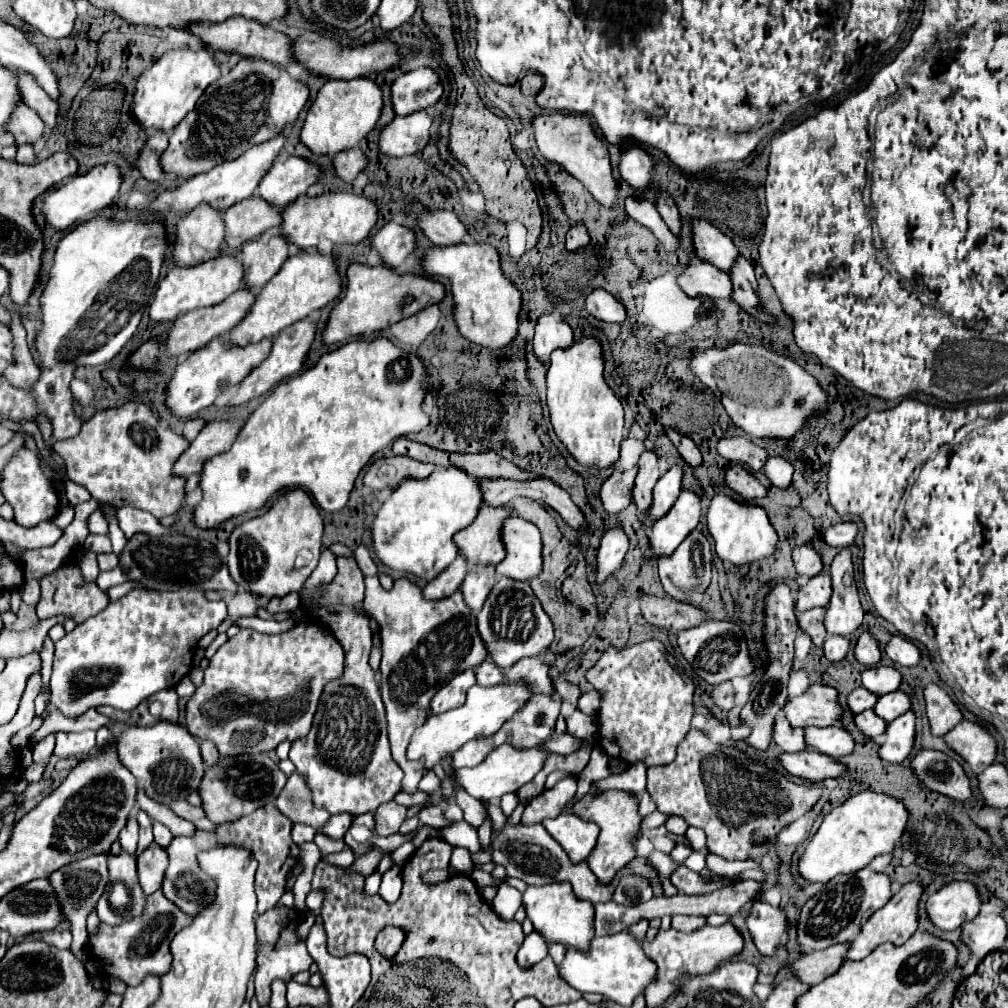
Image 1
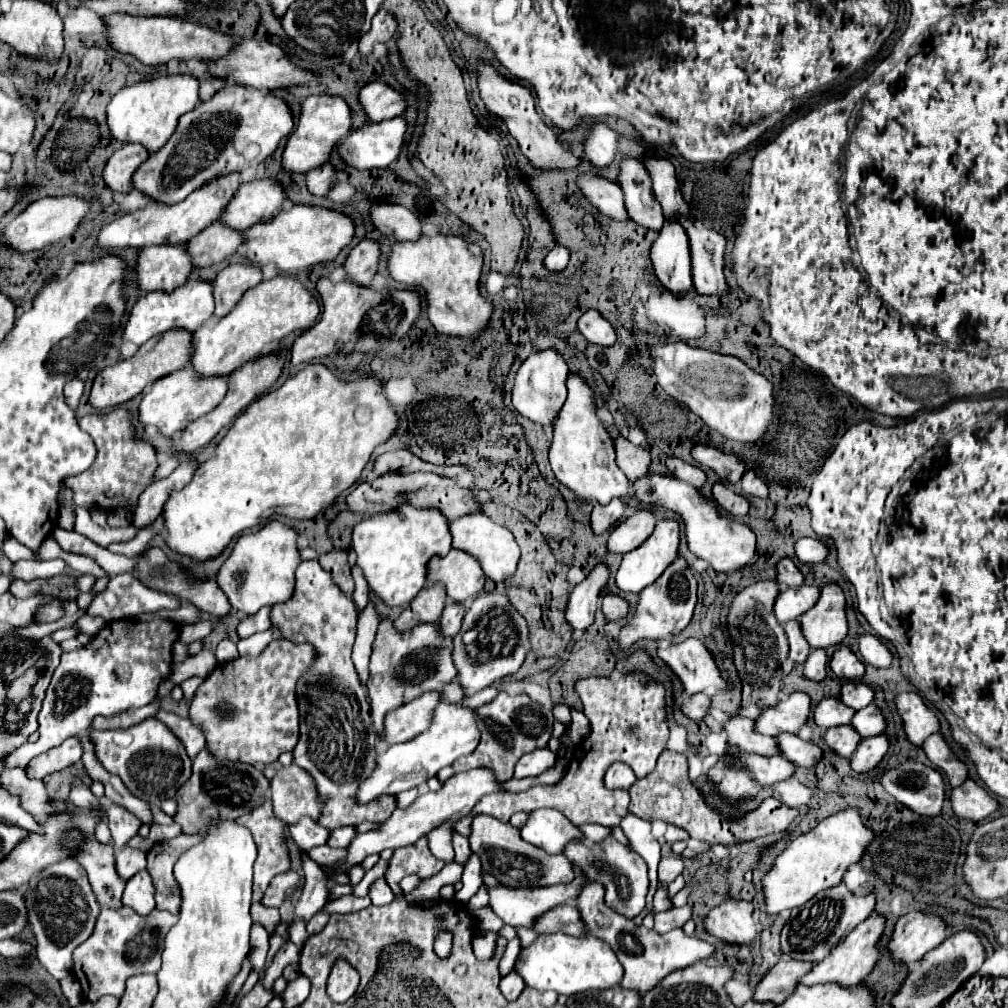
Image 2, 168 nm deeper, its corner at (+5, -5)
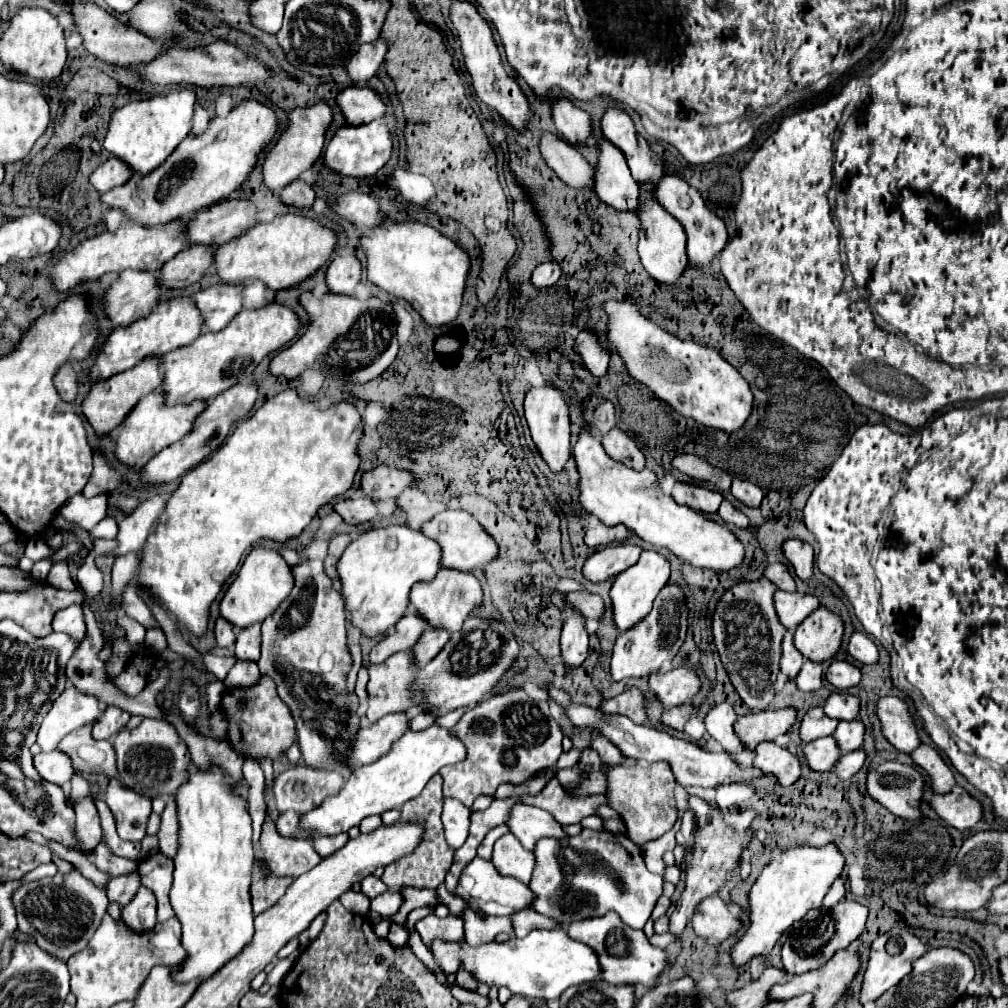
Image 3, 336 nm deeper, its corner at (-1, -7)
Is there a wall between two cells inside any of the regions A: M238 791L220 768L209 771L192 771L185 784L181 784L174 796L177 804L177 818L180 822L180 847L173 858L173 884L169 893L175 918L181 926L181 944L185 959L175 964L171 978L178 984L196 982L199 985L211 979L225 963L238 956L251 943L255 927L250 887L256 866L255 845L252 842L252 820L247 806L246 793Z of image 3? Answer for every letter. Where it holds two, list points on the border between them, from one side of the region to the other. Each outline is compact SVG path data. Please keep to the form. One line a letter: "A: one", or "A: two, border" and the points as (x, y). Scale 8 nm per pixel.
A: one

